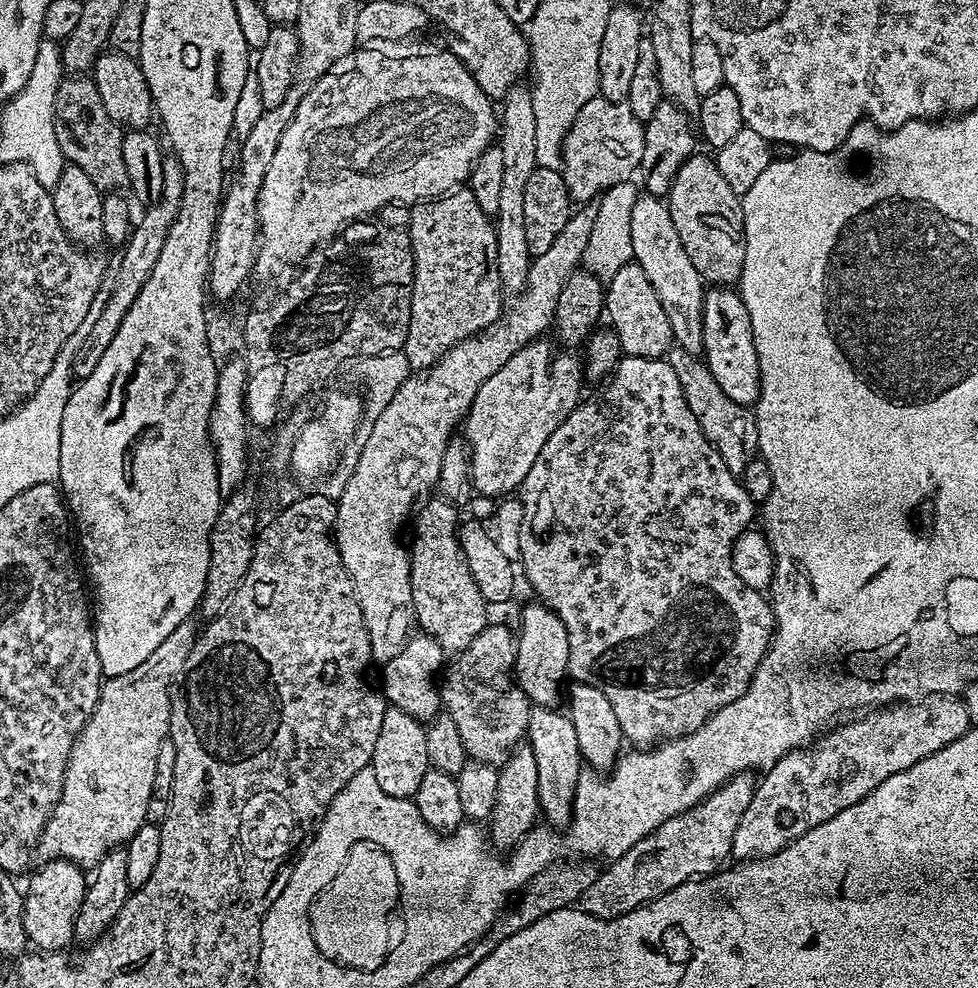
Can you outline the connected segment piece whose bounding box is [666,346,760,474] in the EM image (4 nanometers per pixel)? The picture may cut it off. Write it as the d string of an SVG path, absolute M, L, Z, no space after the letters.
M673 346L668 349L666 359L674 374L678 374L678 382L682 382L682 392L694 418L698 418L701 430L716 447L718 454L722 454L722 462L726 462L731 472L743 474L746 466L750 466L750 462L757 459L760 451L755 411L749 405L734 402L734 398L726 398L718 382L714 382L707 364L697 353Z

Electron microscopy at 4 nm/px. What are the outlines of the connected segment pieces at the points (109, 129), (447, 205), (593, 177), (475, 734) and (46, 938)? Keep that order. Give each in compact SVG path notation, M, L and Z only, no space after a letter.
M84 74L61 79L58 98L54 98L54 134L58 134L58 146L65 161L86 170L90 182L94 182L101 193L116 194L128 188L126 158L122 158L124 132L114 118L106 114L95 80Z
M467 186L417 203L412 208L412 221L408 223L406 231L412 239L415 270L410 326L402 351L408 359L409 369L427 370L438 363L453 346L484 331L500 319L502 289L498 274L498 238L493 217L488 216L482 206L478 206L474 194Z
M599 94L590 98L590 102L586 102L586 106L582 106L582 110L578 110L578 118L574 118L564 139L562 153L564 181L573 201L595 201L605 190L619 184L627 184L633 179L632 175L637 175L644 149L644 125L645 121L634 118L634 110L630 110L627 102L615 104Z
M489 623L488 627L482 630L482 634L478 634L478 638L474 638L474 642L453 660L456 661L447 665L442 676L440 698L443 707L450 714L450 718L454 718L458 734L462 737L462 746L466 746L471 759L483 764L504 765L511 752L525 739L528 719L533 710L528 695L516 685L516 642L513 629L511 632L504 624Z
M50 860L44 863L41 863L41 868L37 870L36 873L33 874L32 877L28 880L28 892L23 893L24 897L24 929L26 930L26 934L28 935L28 944L31 945L33 949L39 950L40 952L58 952L64 949L67 949L69 946L68 943L73 943L74 940L74 922L78 918L78 910L82 906L82 898L84 897L84 889L86 887L86 876L83 872L81 865L72 864L68 860Z

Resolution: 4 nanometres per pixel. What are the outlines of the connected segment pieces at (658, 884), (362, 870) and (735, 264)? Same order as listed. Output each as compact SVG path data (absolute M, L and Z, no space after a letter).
M752 774L731 777L700 804L670 818L652 835L635 842L630 850L611 861L605 872L597 871L594 882L579 899L579 907L600 920L612 920L674 890L674 886L682 886L687 880L719 872L731 857L734 832L738 830L738 822L742 822L742 814L746 814L746 806L750 806L750 798L754 798L757 783Z
M358 841L337 868L334 882L313 899L309 922L318 950L345 968L373 972L390 951L388 915L400 899L400 883L390 854L374 842Z
M692 155L678 170L666 197L670 218L674 218L674 230L678 230L678 238L682 238L682 246L686 246L686 254L690 254L690 262L705 285L736 286L746 262L744 206L722 178L715 159L700 155Z

